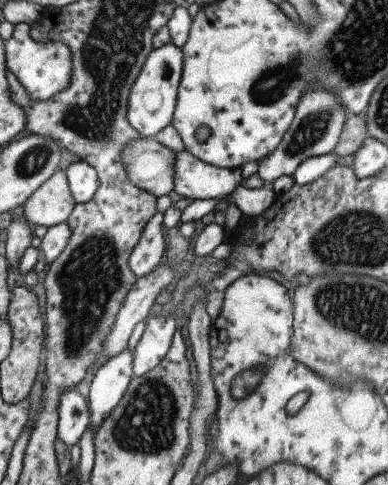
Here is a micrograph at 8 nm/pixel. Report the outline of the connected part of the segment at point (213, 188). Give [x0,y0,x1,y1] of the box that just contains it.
[174,150,243,202]

